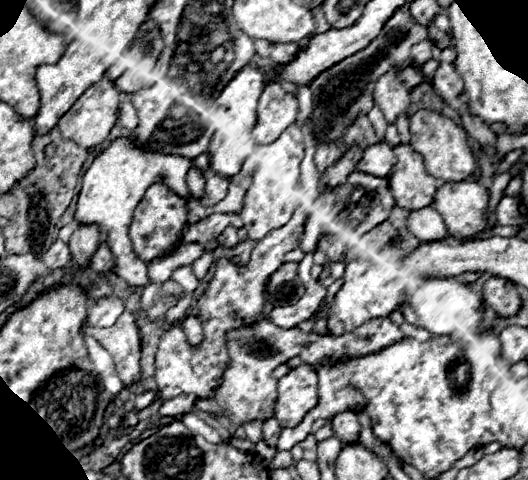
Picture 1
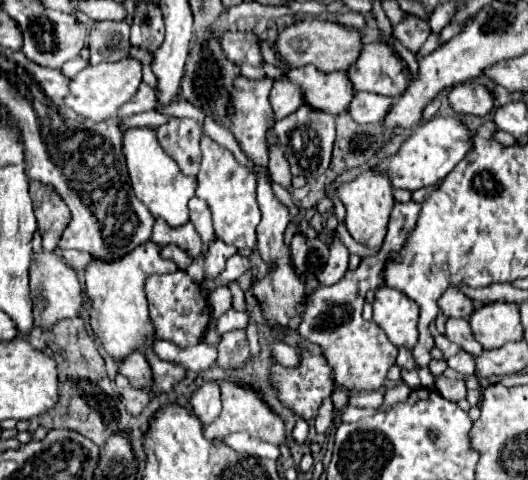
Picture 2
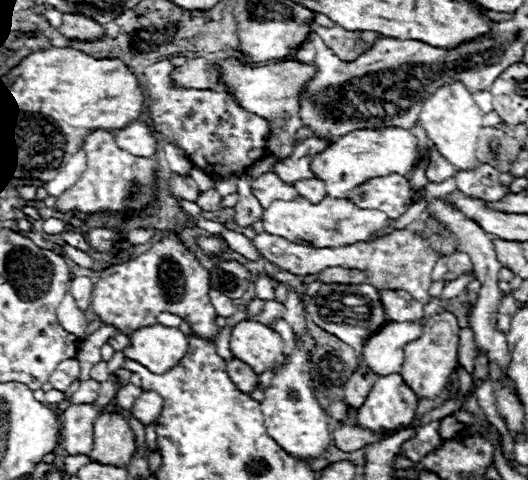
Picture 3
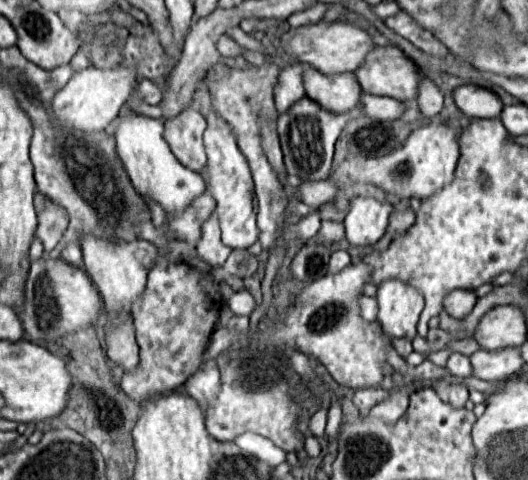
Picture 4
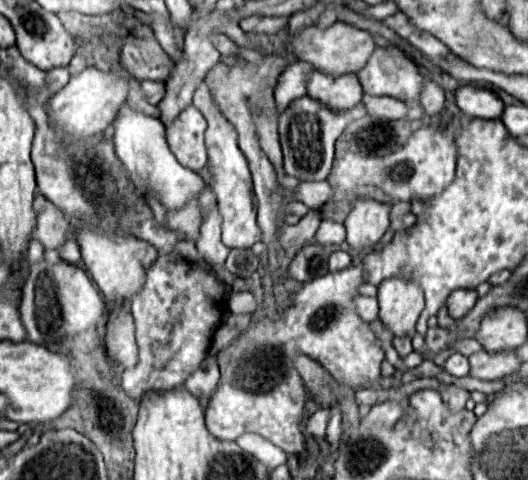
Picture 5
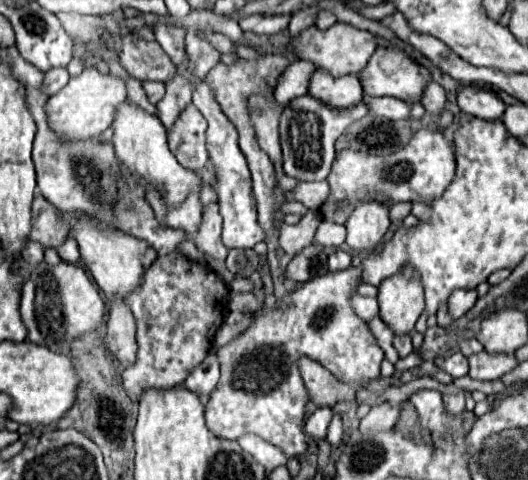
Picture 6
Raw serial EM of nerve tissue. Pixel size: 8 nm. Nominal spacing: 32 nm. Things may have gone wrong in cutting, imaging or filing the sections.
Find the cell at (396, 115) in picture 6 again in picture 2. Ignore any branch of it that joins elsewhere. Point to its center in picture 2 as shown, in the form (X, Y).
(365, 108)

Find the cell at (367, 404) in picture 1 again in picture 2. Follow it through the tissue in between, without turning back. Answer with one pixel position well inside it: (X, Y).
(491, 222)

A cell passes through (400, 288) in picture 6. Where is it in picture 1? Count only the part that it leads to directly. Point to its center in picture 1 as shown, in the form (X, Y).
(297, 391)

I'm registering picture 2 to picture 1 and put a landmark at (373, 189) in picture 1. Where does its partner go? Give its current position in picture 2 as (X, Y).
(303, 124)

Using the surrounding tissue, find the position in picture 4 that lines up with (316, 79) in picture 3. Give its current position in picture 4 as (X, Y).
(95, 237)

